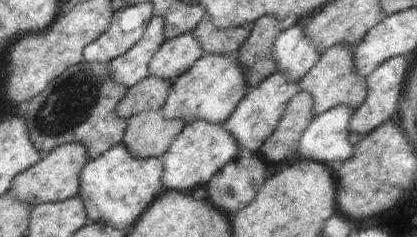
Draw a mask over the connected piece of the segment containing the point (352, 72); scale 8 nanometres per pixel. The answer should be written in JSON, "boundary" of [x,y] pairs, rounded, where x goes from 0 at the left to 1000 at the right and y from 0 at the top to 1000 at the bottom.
{"boundary":[[[808,186],[775,211],[758,270],[717,333],[719,376],[753,401],[753,485],[775,481],[808,447],[837,447],[856,460],[871,443],[882,401],[878,329],[854,304],[847,198]]]}

